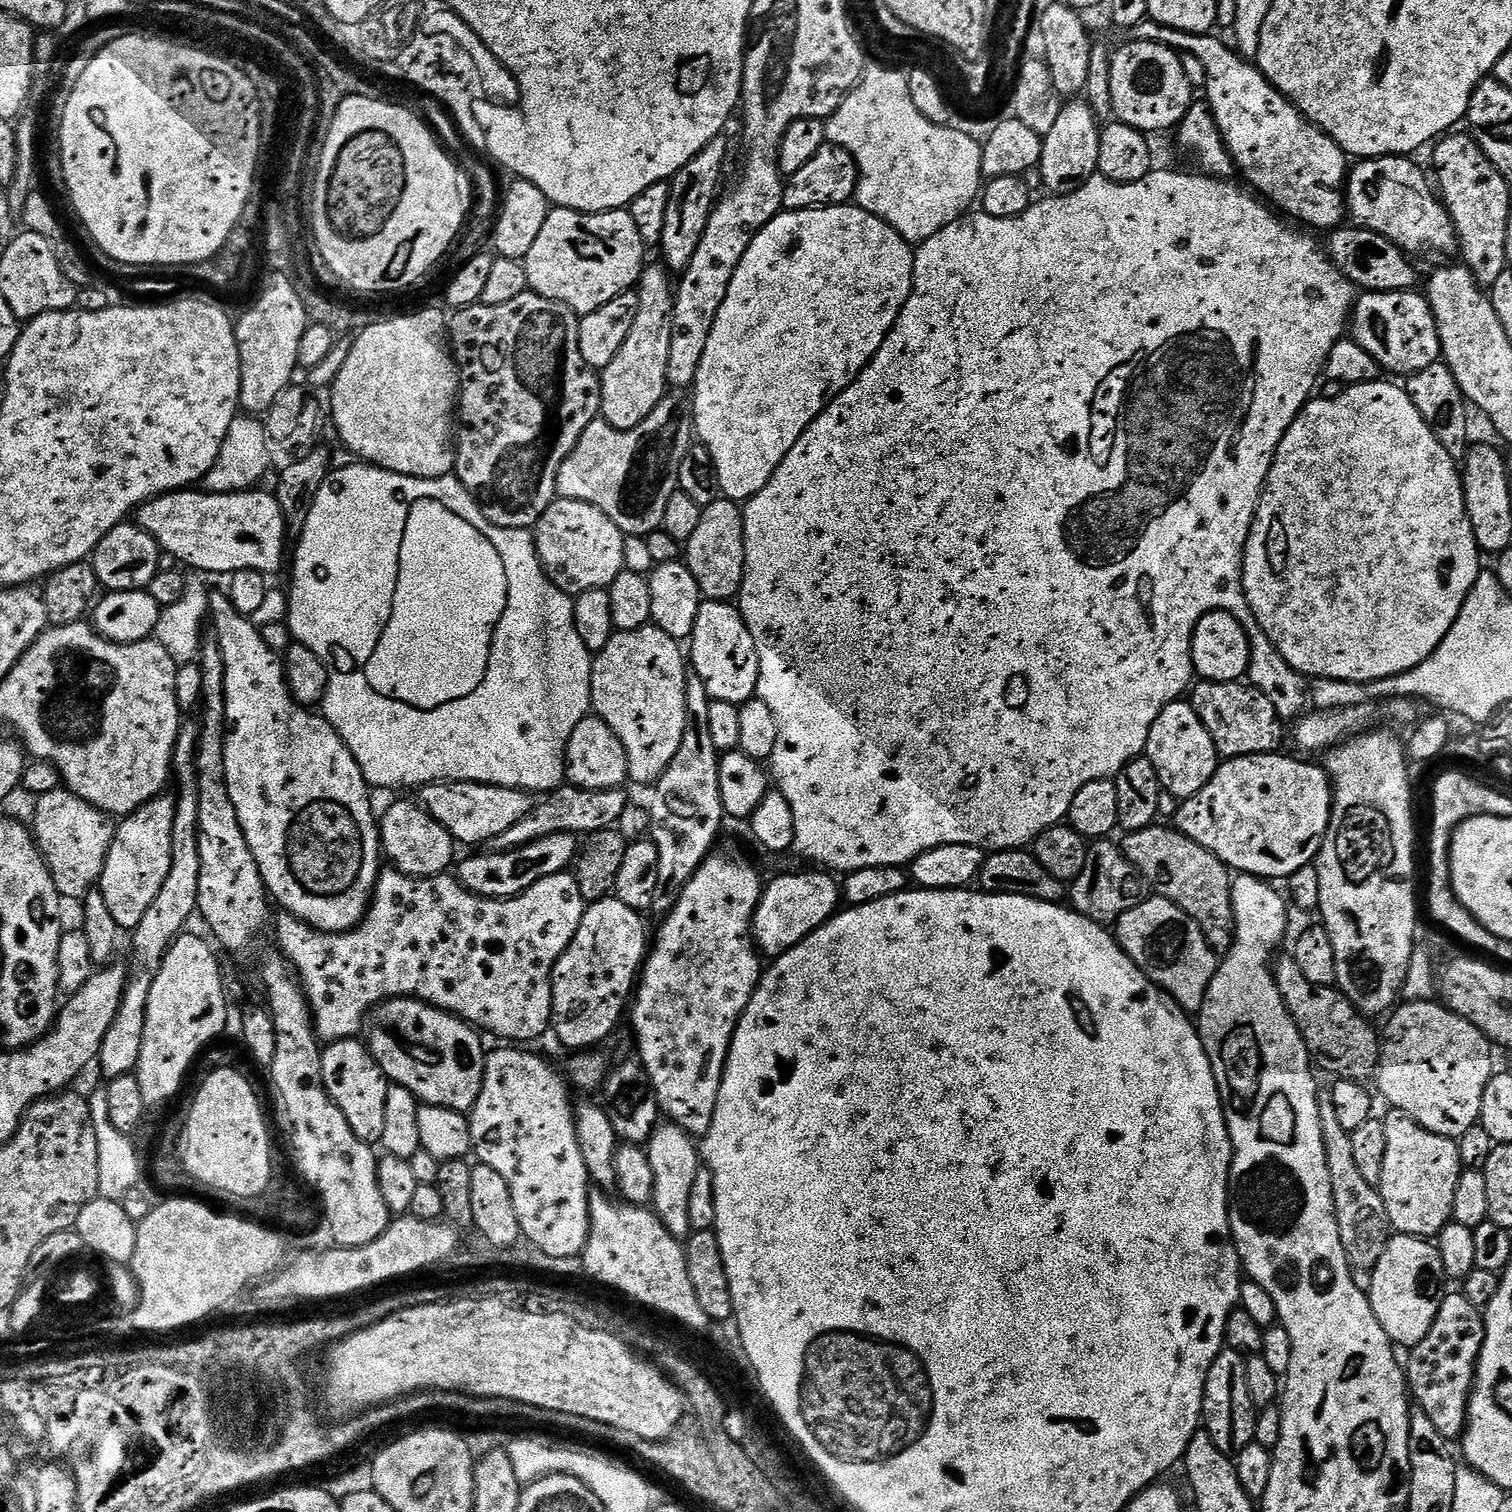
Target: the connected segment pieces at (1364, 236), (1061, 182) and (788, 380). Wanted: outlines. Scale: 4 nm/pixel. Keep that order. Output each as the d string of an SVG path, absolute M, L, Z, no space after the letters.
M1341 226L1326 240L1329 260L1337 270L1357 289L1364 292L1410 292L1417 287L1416 268L1411 264L1409 253L1400 248L1390 238L1374 234L1359 226Z
M1072 98L1063 105L1050 132L1042 137L1044 145L1038 165L1038 173L1044 179L1047 191L1052 194L1067 194L1078 190L1098 172L1098 146L1100 129L1092 108L1080 98Z
M851 203L835 204L832 208L811 208L790 212L781 211L765 228L750 242L742 262L738 262L738 270L734 270L734 278L730 278L730 290L726 290L726 302L722 302L722 310L718 310L718 318L710 330L710 338L706 341L706 350L702 354L702 362L698 366L698 374L694 391L691 393L690 415L694 421L694 432L699 443L710 450L714 458L714 466L718 470L718 479L722 481L724 496L729 500L747 502L778 470L778 466L790 454L790 446L802 438L802 434L822 414L824 407L835 396L842 394L853 382L856 376L878 354L882 342L892 332L896 319L902 314L902 306L912 293L912 279L914 278L913 245L909 244L898 230L894 230L882 218L862 210Z

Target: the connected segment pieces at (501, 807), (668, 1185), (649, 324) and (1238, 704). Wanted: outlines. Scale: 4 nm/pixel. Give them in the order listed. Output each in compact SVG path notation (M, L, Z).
M441 782L425 784L419 789L418 800L439 824L446 826L453 840L461 845L484 846L489 840L498 838L502 830L510 830L514 822L526 818L532 809L534 796L531 792L523 792L521 788L499 788L496 784Z
M664 1122L656 1129L646 1145L650 1166L654 1170L654 1211L664 1225L678 1238L684 1238L692 1232L690 1226L690 1186L698 1178L702 1166L702 1156L698 1144L683 1128L677 1124Z
M649 263L641 272L636 297L638 314L630 329L630 338L622 342L622 350L614 354L614 362L610 362L610 366L599 373L602 418L618 430L630 430L641 424L655 410L658 402L664 399L670 388L668 363L676 293L673 277L663 263Z
M1200 680L1191 689L1190 703L1206 726L1221 757L1266 755L1279 753L1284 748L1285 721L1281 720L1278 710L1274 710L1270 698L1266 698L1262 690L1244 682L1223 684L1213 680Z

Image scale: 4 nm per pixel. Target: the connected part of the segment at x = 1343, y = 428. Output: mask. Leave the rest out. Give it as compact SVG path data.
M1378 379L1369 384L1353 384L1345 387L1344 392L1338 394L1338 398L1330 398L1329 400L1313 398L1304 405L1304 409L1300 411L1298 418L1294 418L1290 430L1286 430L1286 434L1278 446L1276 457L1270 466L1268 482L1260 496L1260 504L1256 507L1256 516L1252 519L1252 528L1248 531L1248 541L1244 547L1244 593L1246 594L1248 608L1254 614L1258 626L1262 630L1266 630L1270 642L1274 642L1274 646L1282 654L1282 658L1286 658L1286 662L1290 662L1290 666L1294 666L1294 670L1301 672L1305 678L1321 676L1322 678L1349 680L1350 682L1370 682L1378 678L1390 678L1394 674L1402 674L1406 670L1426 662L1426 658L1430 658L1430 654L1434 654L1434 650L1438 650L1438 646L1442 642L1442 638L1446 638L1450 626L1454 626L1454 622L1458 618L1458 610L1462 610L1462 602L1466 602L1466 594L1470 594L1474 582L1480 577L1482 571L1482 565L1480 565L1482 553L1480 547L1476 545L1474 530L1466 510L1464 482L1457 461L1453 460L1450 454L1446 454L1446 450L1442 450L1442 442L1438 442L1438 438L1434 438L1431 426L1426 422L1426 418L1422 418L1422 414L1418 414L1418 406L1414 406L1414 402L1408 397L1407 391L1401 385L1399 388L1396 384L1384 383L1383 379Z

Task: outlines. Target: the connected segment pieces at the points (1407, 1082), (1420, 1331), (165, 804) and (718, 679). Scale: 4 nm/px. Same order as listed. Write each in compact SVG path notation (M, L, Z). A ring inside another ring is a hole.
M1435 999L1401 1003L1387 1020L1388 1029L1382 1032L1380 1062L1374 1073L1374 1081L1380 1087L1385 1102L1392 1104L1388 1106L1397 1112L1405 1112L1414 1123L1439 1136L1459 1138L1466 1130L1479 1125L1482 1094L1494 1075L1494 1048L1488 1037L1478 1030L1478 1026Z
M1393 1235L1371 1274L1370 1299L1382 1330L1386 1330L1393 1345L1411 1350L1430 1334L1430 1326L1438 1314L1442 1299L1440 1283L1446 1280L1439 1247L1419 1236Z
M161 794L146 802L116 824L116 833L106 854L98 890L106 898L110 918L122 930L131 930L142 922L146 910L158 898L166 874L170 874L170 850L174 838L174 810L176 801L171 795Z
M704 600L698 610L698 622L694 622L691 644L691 671L698 678L702 678L711 699L741 705L756 696L760 673L758 650L735 603L726 600Z

